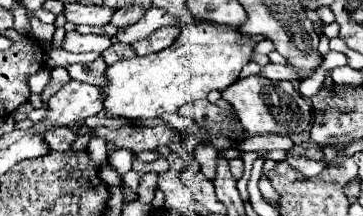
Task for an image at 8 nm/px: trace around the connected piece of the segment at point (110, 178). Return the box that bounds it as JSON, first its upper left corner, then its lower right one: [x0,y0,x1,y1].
[99,160,122,187]

